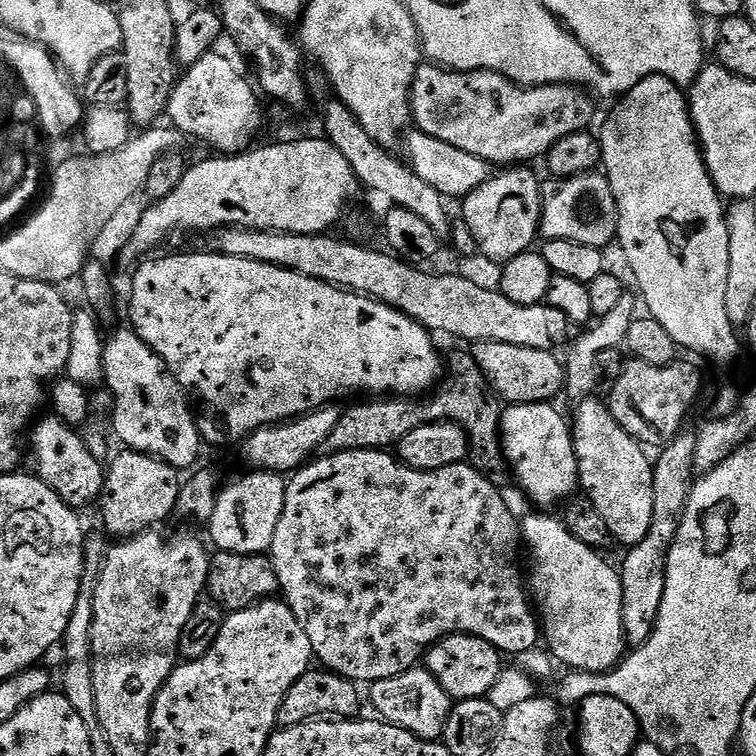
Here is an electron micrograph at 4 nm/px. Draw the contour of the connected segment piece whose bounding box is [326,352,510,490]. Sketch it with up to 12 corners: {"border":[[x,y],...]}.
{"border":[[472,355],[447,357],[423,398],[368,398],[341,411],[332,452],[379,452],[418,426],[468,434],[467,463],[510,484],[502,401]]}

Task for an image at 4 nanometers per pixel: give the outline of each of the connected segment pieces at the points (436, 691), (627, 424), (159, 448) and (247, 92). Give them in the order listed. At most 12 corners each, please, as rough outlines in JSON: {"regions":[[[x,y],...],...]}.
{"regions":[[[427,667],[377,680],[375,715],[443,737],[454,701]],[[635,358],[606,396],[641,444],[680,435],[700,396],[684,358],[661,368]],[[134,330],[104,342],[125,449],[197,467],[186,393]],[[219,51],[187,65],[166,113],[220,154],[253,147],[257,89]]]}

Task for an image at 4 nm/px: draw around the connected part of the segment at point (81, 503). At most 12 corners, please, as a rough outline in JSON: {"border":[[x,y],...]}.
{"border":[[54,414],[30,432],[35,475],[68,505],[95,505],[102,460]]}

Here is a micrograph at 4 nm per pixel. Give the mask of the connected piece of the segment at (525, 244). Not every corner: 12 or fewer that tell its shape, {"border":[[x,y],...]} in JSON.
{"border":[[497,171],[463,197],[483,259],[503,262],[540,236],[542,180]]}

